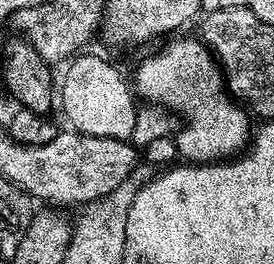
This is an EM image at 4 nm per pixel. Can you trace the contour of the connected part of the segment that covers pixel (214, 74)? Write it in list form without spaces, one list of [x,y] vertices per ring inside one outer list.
[[[176,36],[173,37],[171,40],[168,40],[168,41],[173,40],[173,42],[166,43],[165,46],[162,47],[161,50],[157,52],[157,54],[150,55],[149,58],[146,59],[145,62],[142,63],[141,66],[137,68],[136,84],[134,82],[135,93],[139,95],[140,98],[141,96],[144,97],[145,99],[143,101],[145,103],[155,104],[163,108],[165,111],[171,112],[173,115],[181,114],[181,116],[184,117],[184,127],[181,128],[180,135],[178,135],[176,138],[176,146],[178,149],[180,149],[181,156],[184,157],[181,159],[187,160],[189,163],[192,164],[203,164],[205,162],[214,162],[217,160],[231,159],[233,156],[239,155],[241,151],[245,149],[246,143],[249,141],[250,138],[250,130],[248,134],[248,118],[250,119],[249,111],[247,109],[241,108],[230,97],[226,89],[226,83],[222,77],[222,71],[212,51],[209,50],[208,47],[204,45],[203,41],[201,41],[201,39],[196,36],[193,36],[193,38],[180,38],[180,37],[181,36]]]

